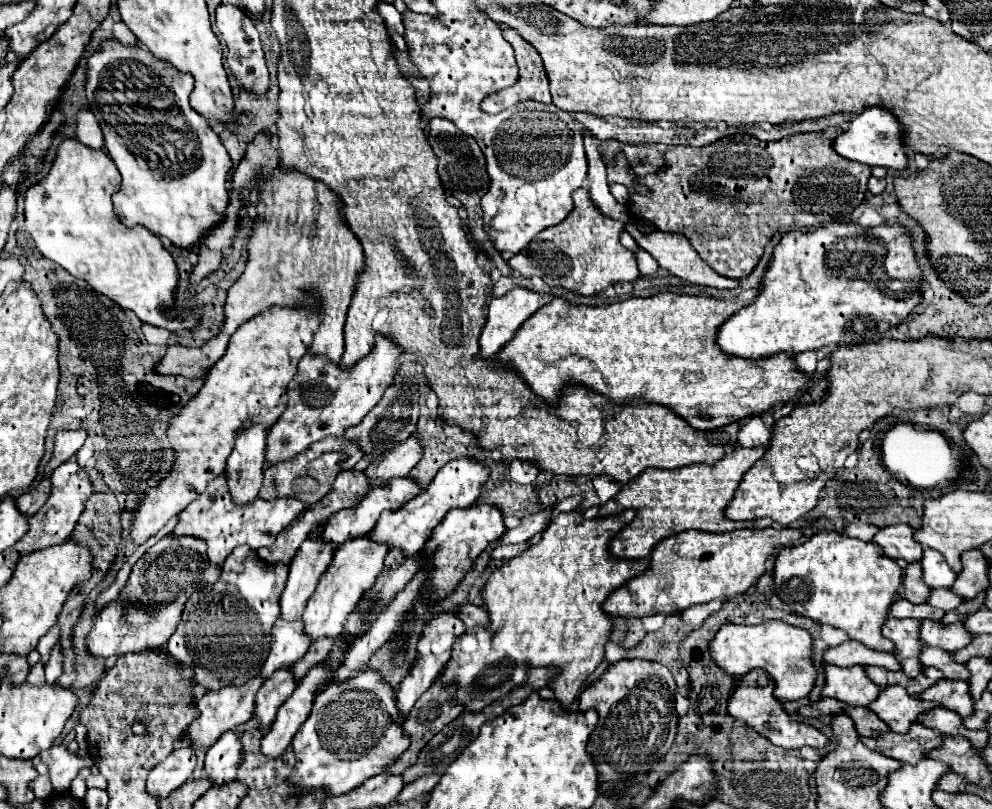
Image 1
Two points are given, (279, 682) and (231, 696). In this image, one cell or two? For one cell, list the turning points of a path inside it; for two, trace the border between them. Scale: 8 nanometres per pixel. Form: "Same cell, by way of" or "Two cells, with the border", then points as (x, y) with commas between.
Two cells, with the border (253, 716), (253, 708), (255, 708), (255, 698), (257, 692), (262, 688), (262, 685), (264, 684), (265, 680)

